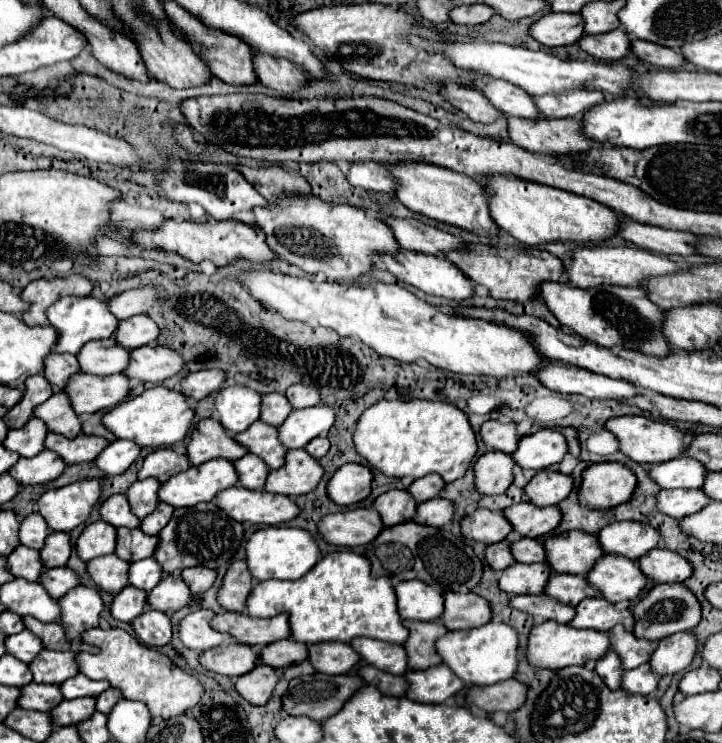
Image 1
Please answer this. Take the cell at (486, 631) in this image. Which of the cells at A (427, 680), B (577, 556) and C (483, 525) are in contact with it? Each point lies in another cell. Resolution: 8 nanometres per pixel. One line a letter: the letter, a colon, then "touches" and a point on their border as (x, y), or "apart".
A: touches (455, 673)
B: apart
C: apart

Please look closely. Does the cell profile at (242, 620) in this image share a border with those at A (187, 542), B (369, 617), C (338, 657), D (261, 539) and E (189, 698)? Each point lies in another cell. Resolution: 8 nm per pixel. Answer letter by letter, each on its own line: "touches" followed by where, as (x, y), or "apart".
A: apart
B: touches (273, 617)
C: apart
D: apart
E: apart

